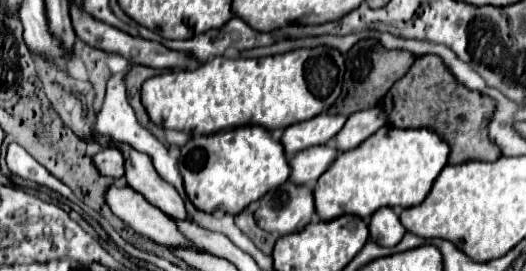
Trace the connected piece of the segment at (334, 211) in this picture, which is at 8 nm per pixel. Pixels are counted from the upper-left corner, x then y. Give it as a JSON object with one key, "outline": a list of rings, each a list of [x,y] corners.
{"outline":[[[383,126],[381,130],[371,134],[365,142],[361,142],[361,146],[349,152],[341,152],[341,158],[337,158],[337,162],[333,162],[333,166],[329,166],[329,170],[325,170],[325,174],[317,180],[313,188],[313,196],[315,196],[313,200],[317,202],[317,216],[321,220],[333,220],[343,214],[355,214],[367,220],[375,210],[383,206],[389,208],[417,206],[429,194],[435,178],[447,164],[447,156],[449,156],[449,146],[443,142],[443,138],[439,138],[431,130],[425,128],[401,130],[393,126]]]}

